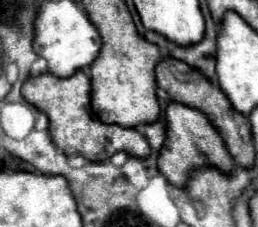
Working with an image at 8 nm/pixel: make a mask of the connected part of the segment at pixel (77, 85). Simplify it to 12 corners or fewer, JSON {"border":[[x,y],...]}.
{"border":[[32,75],[22,97],[48,115],[66,155],[148,157],[138,129],[90,111],[90,79]]}

